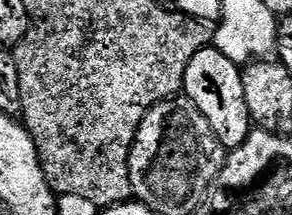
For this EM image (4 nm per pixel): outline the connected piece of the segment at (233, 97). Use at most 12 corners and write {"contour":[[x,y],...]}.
{"contour":[[209,48],[186,68],[183,93],[221,142],[248,137],[237,63]]}

